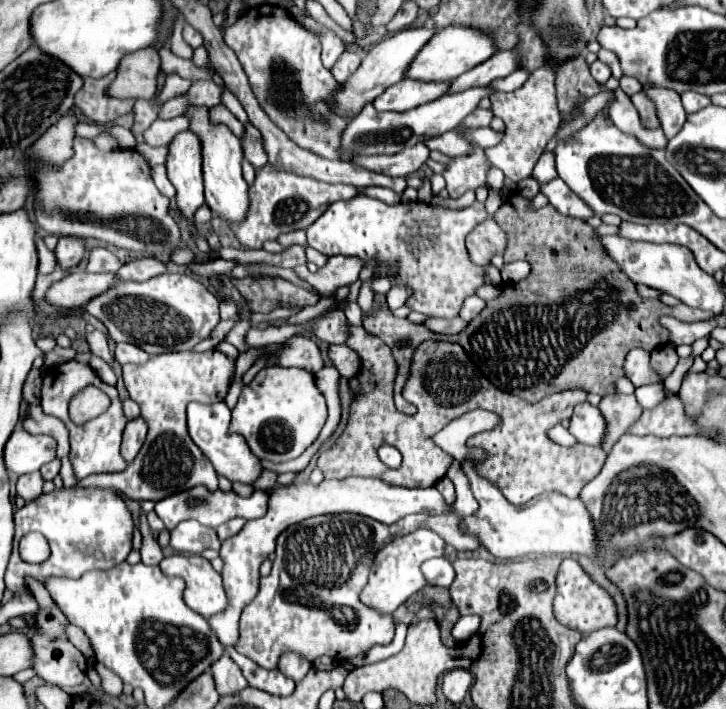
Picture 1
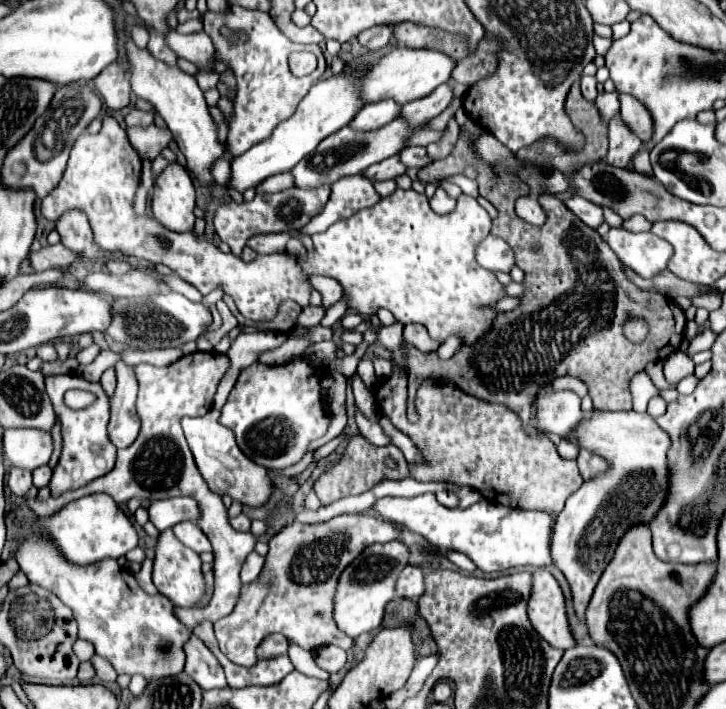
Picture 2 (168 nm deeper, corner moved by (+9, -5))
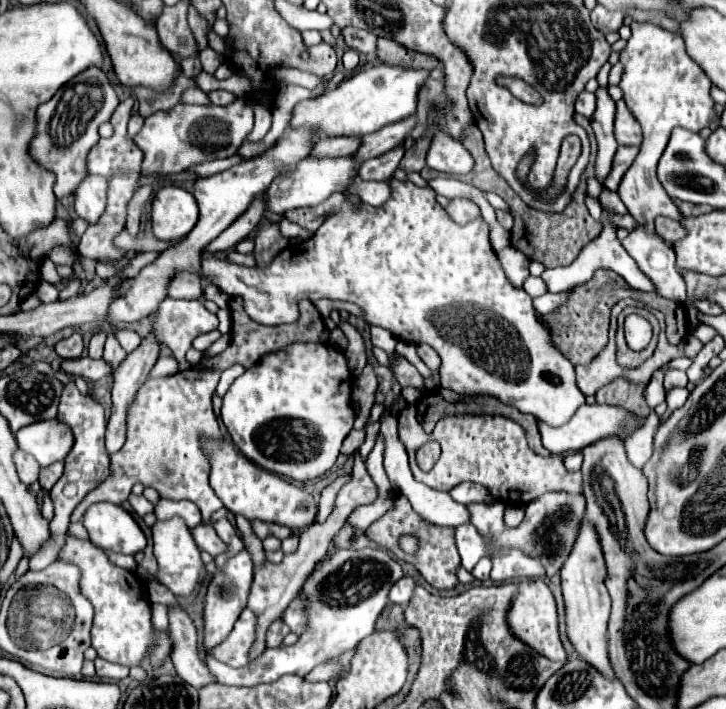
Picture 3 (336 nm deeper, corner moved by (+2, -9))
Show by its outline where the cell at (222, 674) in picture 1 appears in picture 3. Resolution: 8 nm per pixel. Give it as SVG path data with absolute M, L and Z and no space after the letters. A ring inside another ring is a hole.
M168 607L168 619L168 633L172 637L170 657L178 675L196 689L214 683L214 677L198 653L198 635L188 613L180 607Z

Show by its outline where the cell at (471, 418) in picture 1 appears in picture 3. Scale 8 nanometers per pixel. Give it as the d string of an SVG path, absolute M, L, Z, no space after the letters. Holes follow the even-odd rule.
M352 429L350 433L348 433L348 437L344 439L344 445L342 445L342 453L354 453L354 449L358 449L360 445L362 445L362 441L364 441L364 431L356 431L356 429Z

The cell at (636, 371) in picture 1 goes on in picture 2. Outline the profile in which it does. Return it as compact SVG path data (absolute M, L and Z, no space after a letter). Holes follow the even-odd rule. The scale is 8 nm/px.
M681 351L671 353L671 357L667 357L667 359L663 361L665 379L667 379L667 383L671 383L671 385L677 385L683 377L693 375L693 369L695 369L695 363L691 361L691 357L687 357L687 355L681 353Z

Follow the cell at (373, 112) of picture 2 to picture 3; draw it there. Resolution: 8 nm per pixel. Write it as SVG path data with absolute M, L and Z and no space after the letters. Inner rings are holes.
M358 137L320 139L314 145L314 153L310 153L310 157L346 157L346 155L354 155L358 147L360 147Z

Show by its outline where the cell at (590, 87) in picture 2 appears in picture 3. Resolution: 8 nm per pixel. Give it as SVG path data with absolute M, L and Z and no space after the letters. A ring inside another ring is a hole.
M582 91L578 95L578 99L576 99L576 113L584 115L586 119L590 119L592 113L594 113L594 109L596 109L596 97L594 97L594 93Z

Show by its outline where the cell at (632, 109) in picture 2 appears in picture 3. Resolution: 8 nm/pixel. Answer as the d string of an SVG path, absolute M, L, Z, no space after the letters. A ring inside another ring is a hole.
M620 99L616 103L616 121L614 121L614 137L618 145L636 145L638 147L642 143L642 129L634 121L636 119L628 111L624 99Z

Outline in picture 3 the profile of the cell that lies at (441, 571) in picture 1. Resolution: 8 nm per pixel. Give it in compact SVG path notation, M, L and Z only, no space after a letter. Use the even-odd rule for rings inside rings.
M402 577L400 581L396 581L390 589L390 601L392 603L398 603L398 605L406 605L412 597L412 591L414 591L414 581L410 577Z

